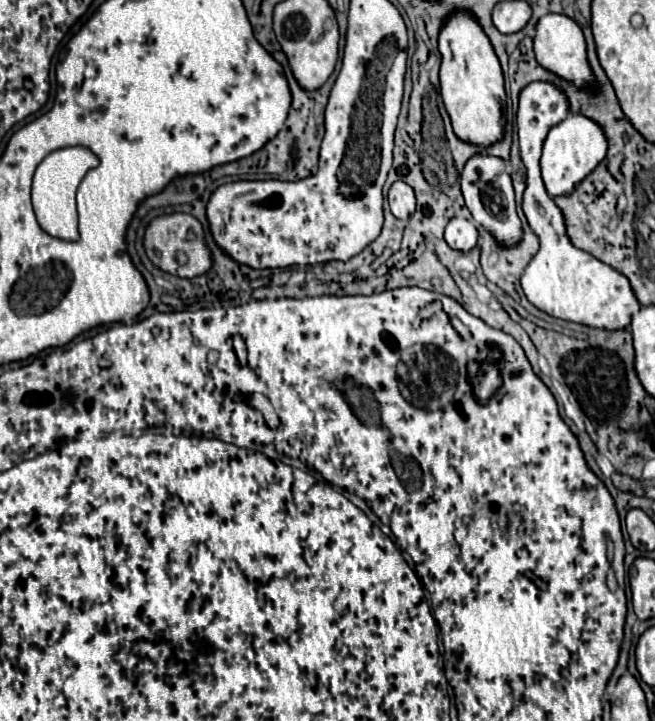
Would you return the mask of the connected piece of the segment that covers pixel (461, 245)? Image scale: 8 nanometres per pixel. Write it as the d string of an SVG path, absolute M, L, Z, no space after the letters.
M453 217L445 227L445 241L455 251L471 251L477 245L477 227L461 217Z

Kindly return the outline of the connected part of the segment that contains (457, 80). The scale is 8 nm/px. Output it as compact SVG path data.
M455 13L439 33L439 51L443 57L443 61L441 61L441 97L445 103L445 109L451 117L453 133L461 141L473 143L477 147L489 147L489 145L501 141L503 133L505 133L505 125L501 123L501 117L503 117L501 101L505 101L507 95L505 95L505 87L503 87L503 71L501 71L499 59L497 59L489 39L485 37L483 29L477 25L477 21L473 21L473 17L469 17L469 13Z

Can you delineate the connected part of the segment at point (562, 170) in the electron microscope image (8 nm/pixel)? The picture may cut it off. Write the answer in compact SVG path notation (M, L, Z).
M569 115L561 125L555 125L543 145L541 155L541 175L545 189L551 197L557 197L561 193L571 193L577 187L577 181L581 177L587 177L603 159L607 153L607 139L601 133L601 127L587 117L581 115Z

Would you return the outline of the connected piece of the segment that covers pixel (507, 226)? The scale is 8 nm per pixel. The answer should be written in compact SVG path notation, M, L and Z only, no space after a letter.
M491 155L471 157L461 173L461 191L475 223L485 227L501 249L517 247L521 243L523 227L515 211L515 195L513 195L511 177L507 173L507 165L499 157L491 157Z

